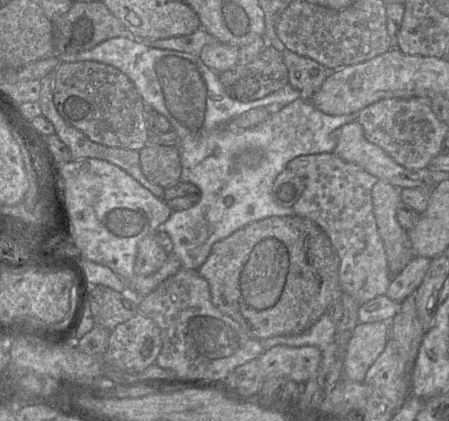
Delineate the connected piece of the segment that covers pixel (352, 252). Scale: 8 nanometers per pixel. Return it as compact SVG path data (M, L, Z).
M333 152L295 157L286 168L304 182L304 190L292 211L296 216L312 221L329 239L340 260L342 292L353 297L359 305L385 296L392 277L373 214L371 191L378 179Z

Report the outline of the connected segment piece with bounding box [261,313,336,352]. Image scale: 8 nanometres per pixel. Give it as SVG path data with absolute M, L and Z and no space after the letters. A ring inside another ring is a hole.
M326 313L307 331L296 336L274 336L262 340L263 352L276 345L291 347L314 346L321 351L334 342L336 323Z

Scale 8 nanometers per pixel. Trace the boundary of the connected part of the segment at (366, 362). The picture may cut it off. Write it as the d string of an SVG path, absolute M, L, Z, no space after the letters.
M359 323L346 349L342 379L364 382L368 369L384 351L389 339L388 323Z

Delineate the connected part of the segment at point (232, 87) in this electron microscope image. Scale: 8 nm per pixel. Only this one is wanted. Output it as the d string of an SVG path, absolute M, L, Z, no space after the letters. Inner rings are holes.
M273 46L265 47L251 62L237 63L229 70L218 73L218 77L225 92L242 102L261 99L289 84L288 70L282 55Z

